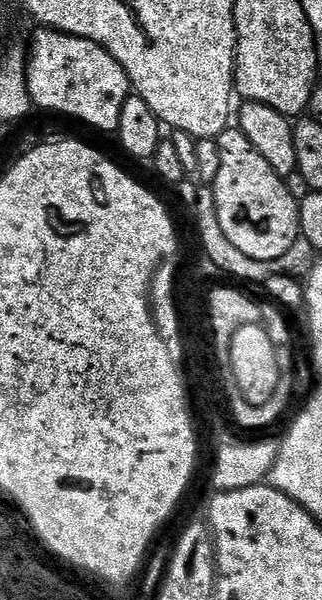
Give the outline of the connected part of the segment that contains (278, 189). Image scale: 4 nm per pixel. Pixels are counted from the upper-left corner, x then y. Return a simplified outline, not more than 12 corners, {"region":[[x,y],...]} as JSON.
{"region":[[237,128],[214,146],[219,233],[258,262],[301,238],[299,202]]}

